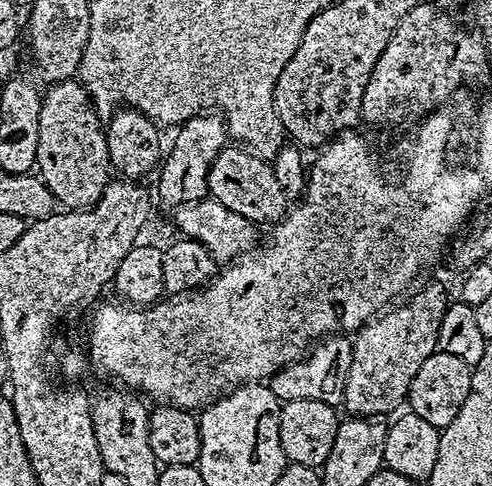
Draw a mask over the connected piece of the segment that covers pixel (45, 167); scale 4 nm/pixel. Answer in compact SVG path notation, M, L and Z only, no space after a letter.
M78 79L62 80L59 84L50 85L46 91L41 96L37 126L39 151L34 167L43 184L55 194L56 201L61 202L64 209L86 210L103 197L103 186L109 180L104 125L97 119L86 89L81 87Z

